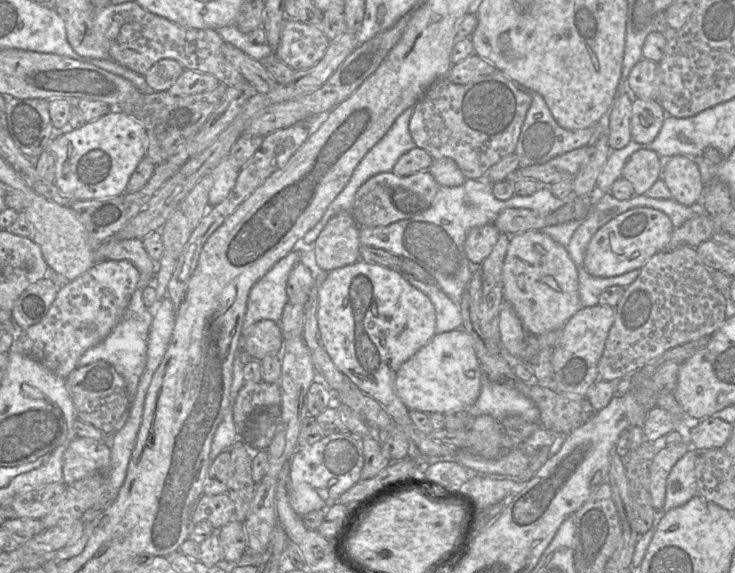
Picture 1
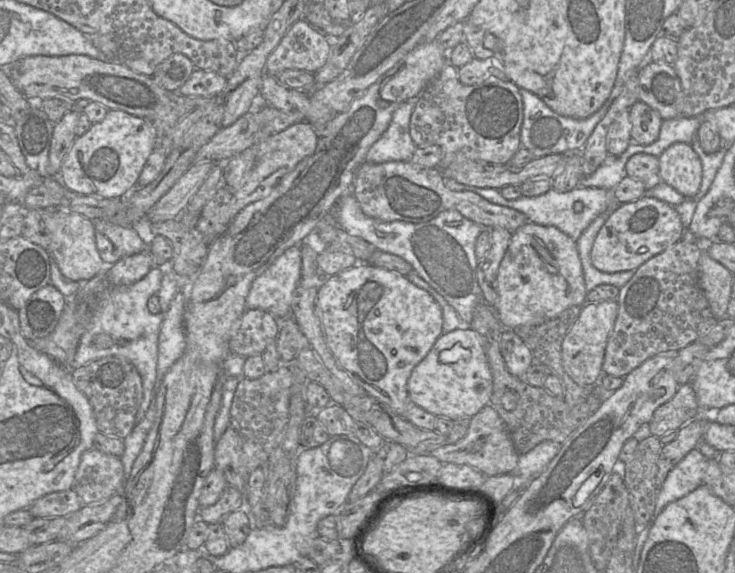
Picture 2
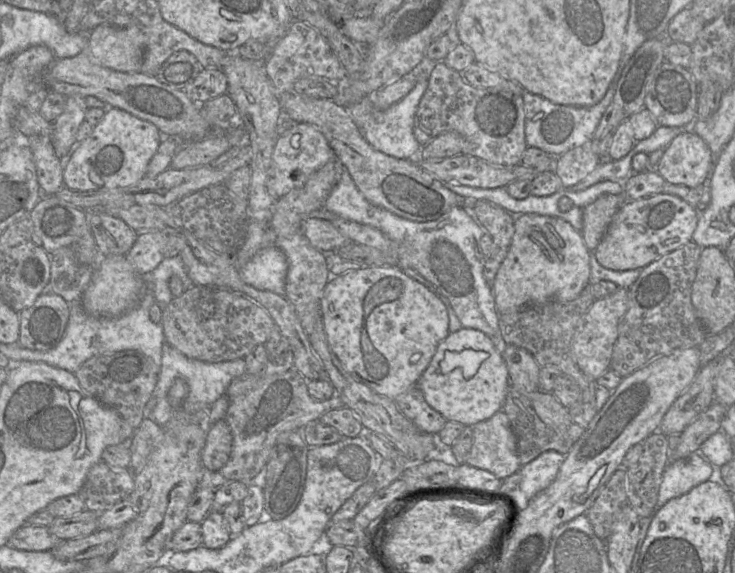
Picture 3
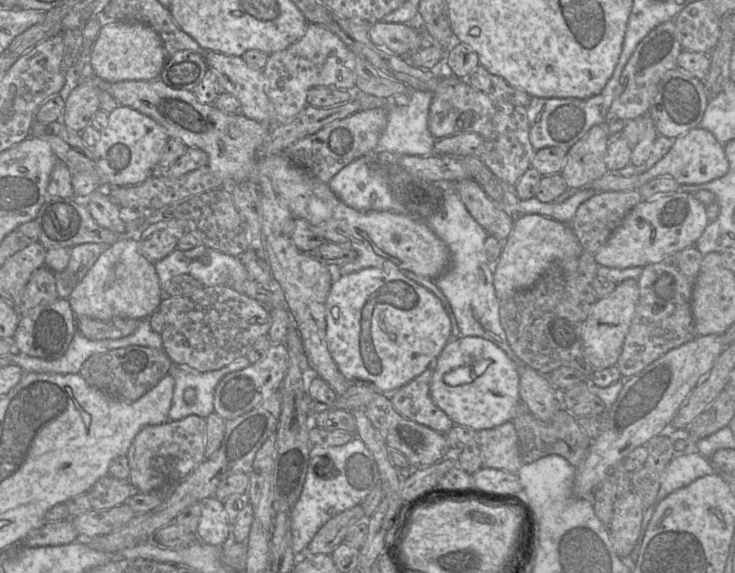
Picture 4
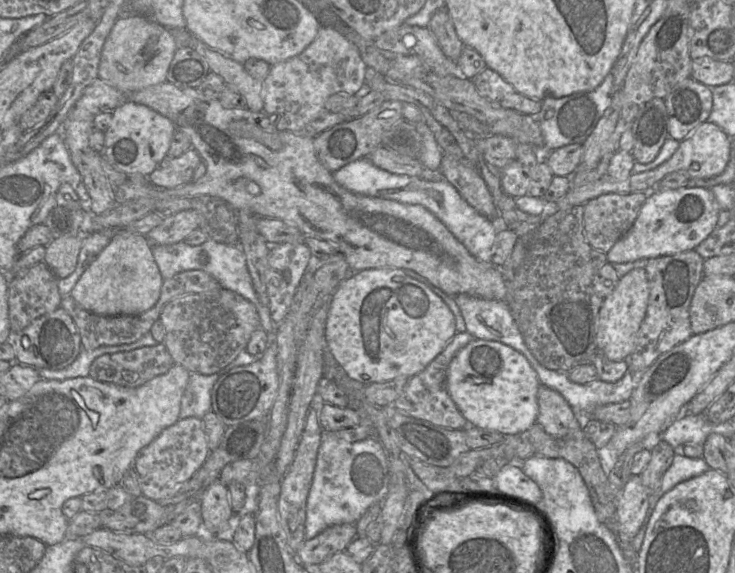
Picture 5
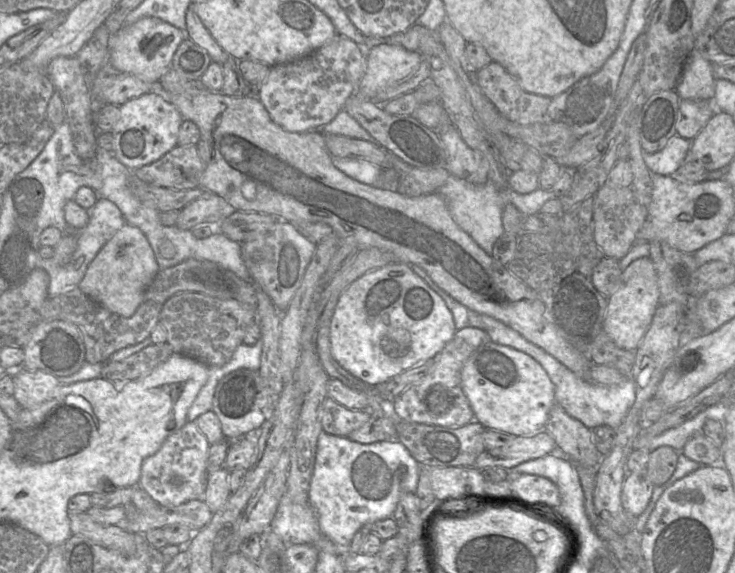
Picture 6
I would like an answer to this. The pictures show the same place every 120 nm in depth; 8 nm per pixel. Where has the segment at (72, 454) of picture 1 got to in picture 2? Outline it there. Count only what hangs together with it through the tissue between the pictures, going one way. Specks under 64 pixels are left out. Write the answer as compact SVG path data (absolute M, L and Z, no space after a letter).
M92 447L81 456L72 489L83 505L90 505L120 493L124 482L125 474L120 458Z

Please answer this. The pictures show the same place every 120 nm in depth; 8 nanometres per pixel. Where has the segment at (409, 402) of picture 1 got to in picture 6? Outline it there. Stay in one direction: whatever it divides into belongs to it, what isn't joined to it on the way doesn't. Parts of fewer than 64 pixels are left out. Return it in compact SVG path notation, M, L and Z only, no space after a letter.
M492 341L478 347L465 361L461 370L461 388L474 413L474 420L485 429L512 436L534 436L545 430L550 410L556 404L554 384L534 358L522 351Z

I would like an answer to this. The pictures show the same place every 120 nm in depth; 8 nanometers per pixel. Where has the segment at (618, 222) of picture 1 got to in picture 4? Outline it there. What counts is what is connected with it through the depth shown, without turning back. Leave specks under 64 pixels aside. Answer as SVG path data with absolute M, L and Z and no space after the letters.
M676 191L638 203L593 255L600 266L609 268L645 267L662 261L690 246L709 224L706 207L692 193Z

